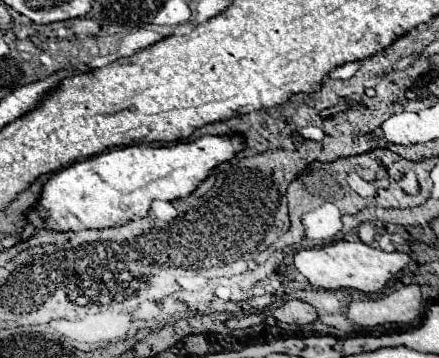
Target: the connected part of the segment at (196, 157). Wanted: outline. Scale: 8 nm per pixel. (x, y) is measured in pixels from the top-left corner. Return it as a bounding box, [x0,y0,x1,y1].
[30,138,238,230]

